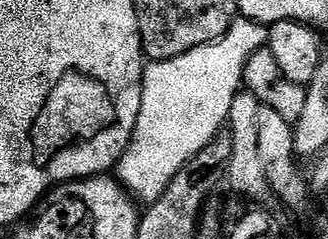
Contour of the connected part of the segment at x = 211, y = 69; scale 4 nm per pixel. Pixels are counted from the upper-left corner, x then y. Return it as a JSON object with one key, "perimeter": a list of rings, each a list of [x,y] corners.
{"perimeter":[[[238,17],[218,41],[207,43],[198,49],[190,49],[190,53],[182,53],[182,57],[174,57],[161,63],[152,61],[145,66],[138,125],[134,129],[130,145],[114,168],[115,178],[119,179],[129,195],[140,201],[153,201],[162,197],[175,174],[225,130],[230,105],[234,105],[234,97],[242,89],[246,61],[250,61],[250,57],[258,49],[267,45],[268,27],[265,24]]]}

